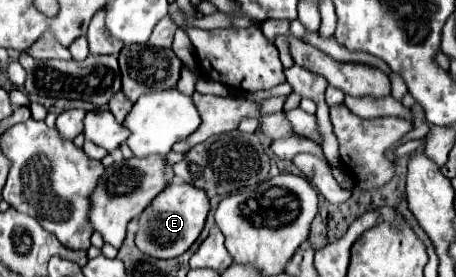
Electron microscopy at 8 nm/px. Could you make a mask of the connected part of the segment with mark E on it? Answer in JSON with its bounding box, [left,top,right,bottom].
[136,183,210,259]

